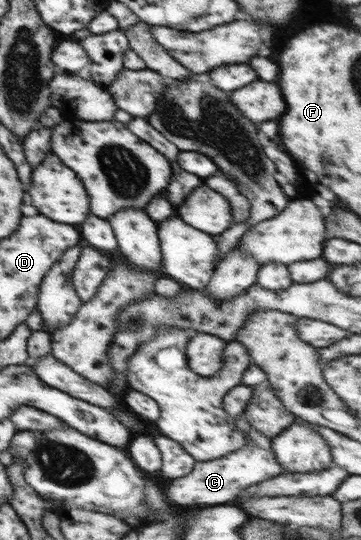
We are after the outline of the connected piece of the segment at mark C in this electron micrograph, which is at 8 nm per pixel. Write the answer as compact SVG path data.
M250 430L246 433L248 440L240 449L227 454L217 460L207 460L207 462L197 462L189 475L182 476L179 480L171 480L167 486L165 496L173 502L173 506L195 506L195 504L225 504L231 498L245 492L245 488L259 484L261 480L269 480L285 473L285 469L277 463L275 453L272 449L272 439L265 436L258 430Z

